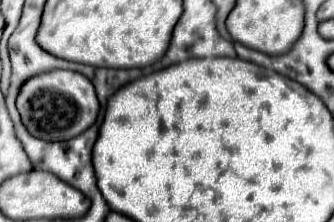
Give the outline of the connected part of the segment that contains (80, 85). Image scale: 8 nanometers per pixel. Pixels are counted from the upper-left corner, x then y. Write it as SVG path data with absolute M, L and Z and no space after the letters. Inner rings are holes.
M51 70L39 74L23 84L17 98L17 110L23 124L31 134L45 140L69 140L87 130L99 114L99 100L93 84L79 72L71 70ZM53 104L53 110L51 110Z

